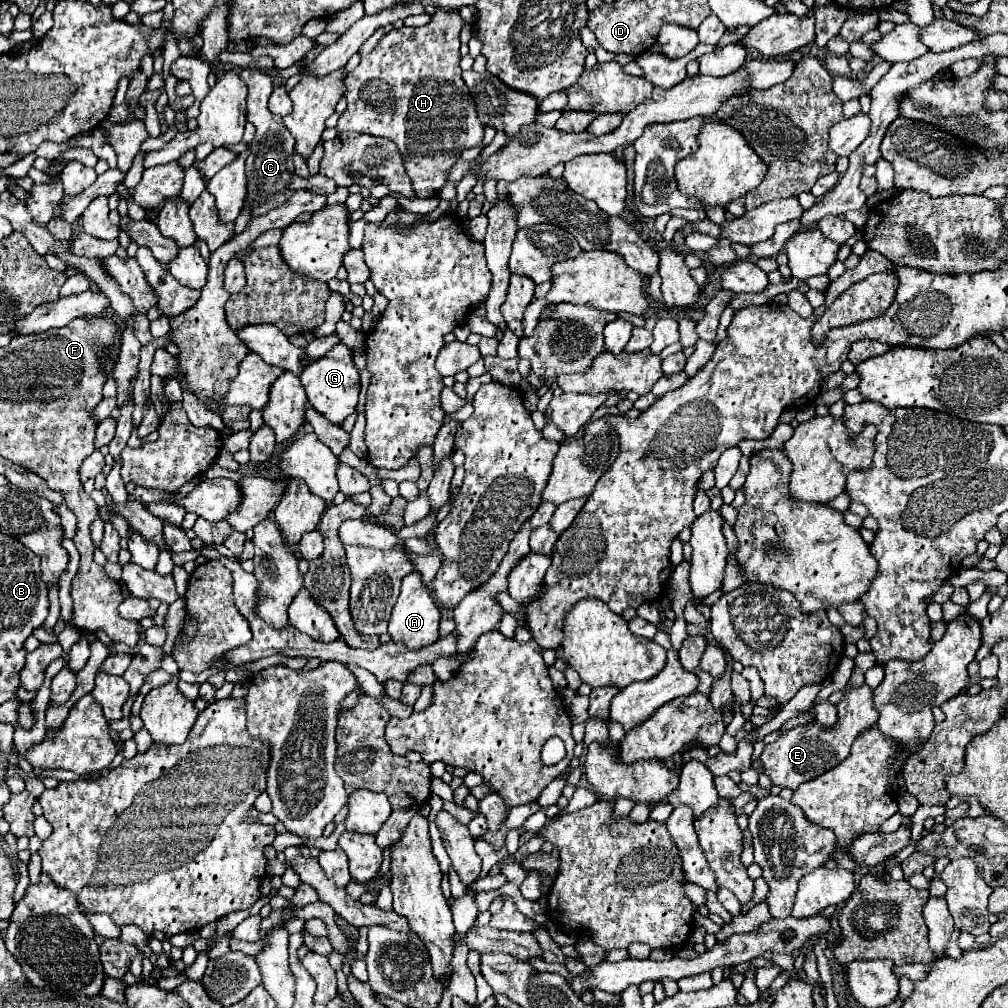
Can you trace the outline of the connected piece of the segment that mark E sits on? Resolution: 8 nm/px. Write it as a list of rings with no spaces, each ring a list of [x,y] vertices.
[[[869,685],[847,691],[847,695],[837,705],[839,721],[833,729],[825,729],[819,723],[811,723],[805,727],[795,727],[795,729],[787,731],[775,743],[765,745],[765,751],[761,753],[761,761],[763,761],[765,773],[769,775],[773,785],[797,789],[801,783],[811,781],[813,777],[819,777],[821,769],[833,769],[841,761],[845,761],[845,757],[849,757],[849,753],[851,753],[853,741],[861,733],[877,727],[879,717],[877,717],[877,711],[873,707],[871,693],[873,691]]]

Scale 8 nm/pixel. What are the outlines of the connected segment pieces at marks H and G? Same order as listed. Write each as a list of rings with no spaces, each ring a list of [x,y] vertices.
[[[439,9],[437,19],[425,27],[399,27],[383,35],[375,49],[361,59],[361,63],[347,75],[345,99],[347,109],[341,113],[337,131],[357,131],[391,139],[405,159],[407,175],[413,181],[417,197],[435,197],[447,183],[449,169],[457,163],[459,153],[475,147],[483,139],[483,123],[477,119],[473,97],[461,77],[459,67],[459,33],[465,21],[457,9]]]
[[[337,343],[329,353],[325,353],[325,357],[309,363],[299,375],[299,379],[301,385],[305,387],[309,405],[317,409],[321,415],[325,415],[331,423],[341,425],[343,419],[355,411],[361,379],[359,379],[359,369],[353,363],[353,353],[345,343]]]

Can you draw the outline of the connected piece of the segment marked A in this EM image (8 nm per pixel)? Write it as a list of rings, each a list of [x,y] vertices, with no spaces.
[[[409,573],[403,579],[401,585],[401,595],[391,611],[391,621],[389,621],[389,635],[393,637],[393,641],[401,641],[407,649],[421,649],[433,641],[437,641],[439,637],[439,607],[435,605],[435,601],[431,599],[431,595],[427,593],[427,587],[421,583],[419,573]]]

